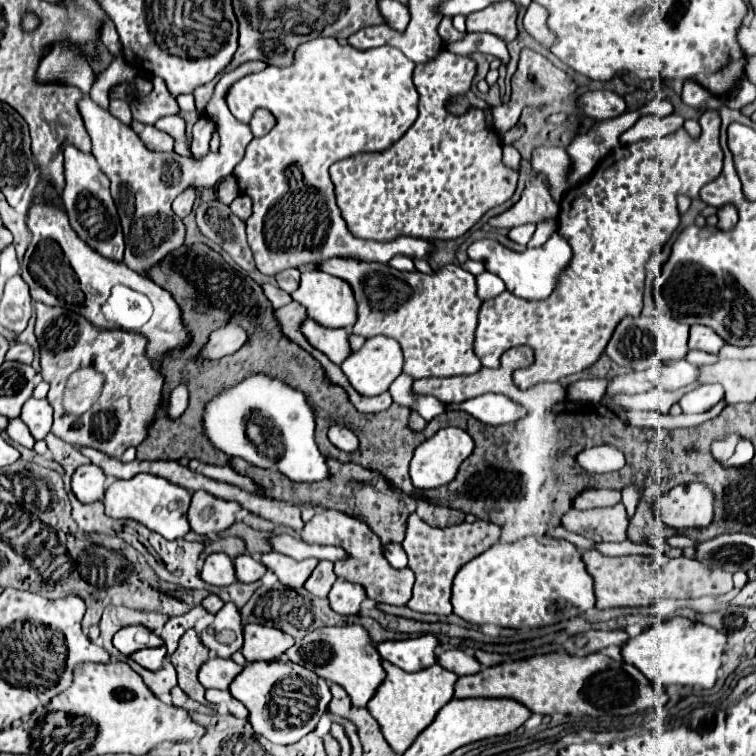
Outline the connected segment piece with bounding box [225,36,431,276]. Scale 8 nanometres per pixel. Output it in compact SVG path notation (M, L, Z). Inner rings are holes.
M313 38L303 42L295 60L287 68L267 66L263 72L249 74L237 80L225 94L229 104L243 104L237 108L267 108L275 118L275 128L261 138L253 138L247 146L245 158L235 168L235 178L243 194L253 200L253 214L247 220L247 238L253 250L257 270L275 276L281 270L295 268L305 262L321 264L329 258L355 258L367 262L387 264L395 254L405 254L409 258L427 258L431 244L421 238L397 236L391 242L363 240L349 232L333 196L333 182L329 178L329 166L341 158L353 156L357 152L381 152L395 144L417 120L419 94L411 80L413 60L409 60L401 50L393 46L381 46L371 50L357 50L349 44L341 46L335 38Z

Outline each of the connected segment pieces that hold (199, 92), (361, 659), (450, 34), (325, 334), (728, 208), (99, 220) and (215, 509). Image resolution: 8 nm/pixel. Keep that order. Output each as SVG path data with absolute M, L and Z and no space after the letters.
M219 72L209 84L205 84L205 86L201 86L201 88L195 88L195 92L193 92L193 96L195 96L195 104L197 104L197 112L199 112L201 116L203 116L203 110L205 110L205 106L207 106L209 98L211 98L213 88L215 88L215 84L217 84L217 80L219 80L221 74L223 74L223 72Z
M351 624L351 626L339 626L339 628L317 628L309 632L301 642L293 644L287 652L291 662L297 662L317 676L325 680L333 680L339 686L345 688L345 692L351 696L353 706L367 706L377 686L385 680L385 670L381 668L381 656L377 648L371 644L369 634L363 626Z
M443 17L438 27L438 33L446 44L456 42L464 37L465 33L457 31L452 24L453 17Z
M307 318L301 322L301 332L307 338L307 342L321 350L333 364L341 364L351 352L349 352L349 334L345 328L325 328L317 324L315 320Z
M725 204L717 208L717 218L719 218L717 226L721 230L731 230L737 224L737 208L733 208L733 204Z
M75 146L65 148L65 188L63 188L63 204L69 214L69 222L73 230L79 234L81 240L85 240L89 246L93 246L101 256L111 260L123 260L123 232L121 222L117 216L115 202L109 194L109 180L101 172L97 160L93 154L81 152Z
M195 492L189 506L189 524L197 534L219 534L225 532L233 522L235 514L241 510L241 504L227 502L211 496L209 492Z

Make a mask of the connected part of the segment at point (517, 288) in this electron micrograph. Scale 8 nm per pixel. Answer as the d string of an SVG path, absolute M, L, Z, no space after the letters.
M553 232L553 236L545 242L545 246L533 248L533 250L515 252L515 250L505 248L497 240L487 240L487 238L475 240L467 250L469 250L467 254L471 260L483 262L483 266L489 272L497 274L505 282L509 292L513 292L515 296L525 298L525 300L543 300L543 298L551 296L551 292L557 286L559 274L569 266L569 260L571 260L571 248L557 232Z

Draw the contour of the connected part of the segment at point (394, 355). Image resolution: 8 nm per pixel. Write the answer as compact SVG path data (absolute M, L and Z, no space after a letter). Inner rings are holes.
M375 336L369 338L361 350L353 352L343 364L341 364L343 374L347 376L347 380L351 382L351 386L363 394L363 396L377 396L381 392L385 392L391 382L403 372L403 354L401 354L401 346L397 344L397 340L387 338L387 336Z

